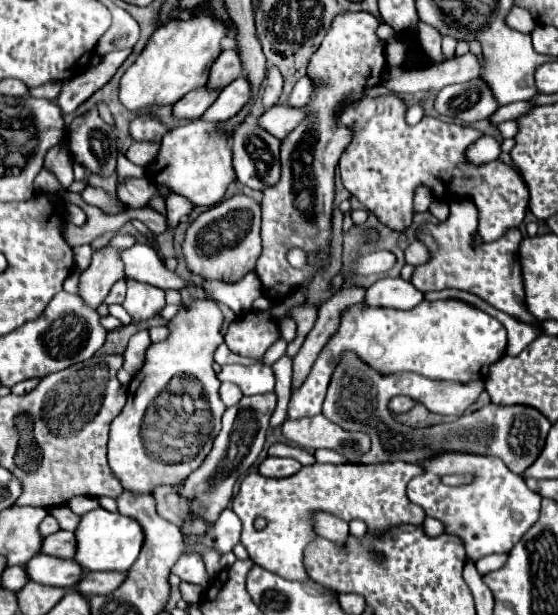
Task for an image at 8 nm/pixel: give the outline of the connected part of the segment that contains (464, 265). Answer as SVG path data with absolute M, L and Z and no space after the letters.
M469 199L453 201L451 213L443 223L423 223L417 229L417 239L429 249L429 261L425 265L415 267L411 283L423 293L445 289L445 287L463 289L479 295L483 301L517 317L519 321L537 323L529 315L523 299L525 295L523 295L521 267L517 259L517 247L523 239L519 229L509 229L501 239L491 243L481 243L481 245L473 245L475 231L477 231L475 205Z

